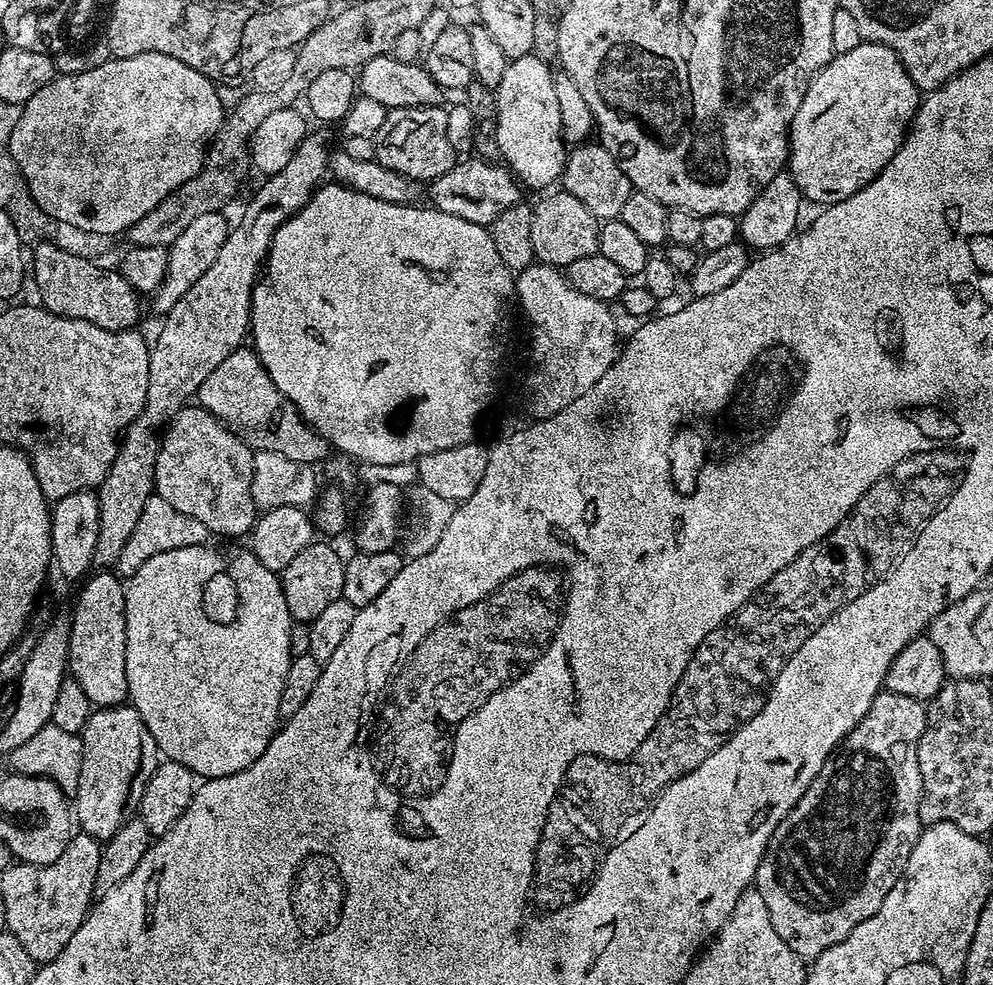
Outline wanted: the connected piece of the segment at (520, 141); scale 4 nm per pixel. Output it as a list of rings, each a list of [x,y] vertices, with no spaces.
[[[536,54],[509,59],[506,75],[494,90],[498,102],[496,137],[500,154],[508,171],[525,189],[551,189],[555,185],[552,183],[555,180],[557,183],[564,174],[566,144],[560,130],[558,98],[554,95],[556,76],[548,67],[549,61]]]

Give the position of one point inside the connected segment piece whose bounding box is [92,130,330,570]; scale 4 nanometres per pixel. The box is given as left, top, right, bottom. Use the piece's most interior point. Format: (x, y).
(214, 318)

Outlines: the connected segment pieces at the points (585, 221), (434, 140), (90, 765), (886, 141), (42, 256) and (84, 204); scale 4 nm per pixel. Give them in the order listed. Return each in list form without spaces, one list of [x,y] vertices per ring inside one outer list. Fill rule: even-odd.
[[[552,190],[541,196],[544,197],[532,204],[530,222],[530,239],[534,245],[536,260],[541,264],[566,266],[570,262],[578,262],[578,258],[597,255],[600,250],[598,236],[601,221],[590,214],[590,210],[586,210],[586,206],[582,206],[582,202],[574,198],[574,194]]]
[[[431,104],[430,106],[410,106],[394,108],[376,132],[375,159],[390,170],[408,176],[412,180],[431,182],[437,180],[446,170],[456,165],[458,153],[446,138],[446,114],[448,108]]]
[[[127,703],[115,708],[96,708],[82,733],[84,753],[82,774],[78,774],[78,790],[74,797],[74,820],[79,831],[98,841],[110,839],[127,820],[137,815],[142,790],[162,763],[162,753],[154,742],[154,734],[142,722],[142,714]]]
[[[861,42],[850,54],[833,55],[831,62],[810,82],[792,123],[786,168],[792,173],[803,199],[827,206],[858,194],[858,190],[870,183],[904,145],[921,99],[921,89],[914,86],[894,50],[881,44]]]
[[[40,242],[31,249],[30,276],[31,279],[32,276],[36,279],[39,303],[49,312],[66,318],[85,320],[111,332],[135,329],[139,325],[136,323],[140,320],[141,297],[125,276],[118,270],[100,268],[86,258],[78,258],[59,243]]]
[[[134,54],[134,58],[113,58],[102,62],[102,66],[94,66],[94,70],[86,70],[82,74],[70,74],[69,76],[57,75],[34,98],[30,98],[21,107],[18,126],[14,126],[14,134],[10,138],[10,150],[12,157],[18,162],[18,166],[24,175],[24,181],[28,183],[30,194],[50,218],[54,218],[63,224],[78,230],[90,230],[94,234],[106,234],[116,238],[118,234],[127,233],[138,218],[146,218],[150,210],[162,202],[182,182],[194,178],[200,167],[204,165],[206,149],[211,140],[216,137],[216,131],[220,129],[226,115],[226,110],[216,93],[217,85],[198,70],[186,66],[186,62],[178,62],[178,58],[170,58],[170,54]]]

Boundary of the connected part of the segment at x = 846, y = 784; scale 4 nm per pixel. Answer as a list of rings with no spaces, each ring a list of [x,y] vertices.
[[[881,690],[874,698],[866,718],[862,718],[862,722],[858,722],[858,726],[854,726],[854,730],[850,730],[847,738],[824,763],[822,770],[814,778],[814,782],[810,782],[806,794],[802,794],[802,798],[798,798],[796,807],[790,810],[790,814],[786,814],[786,818],[782,818],[782,822],[774,830],[768,843],[768,849],[764,851],[764,857],[761,858],[756,871],[754,887],[758,890],[758,894],[762,894],[762,902],[766,902],[766,911],[770,914],[770,923],[774,926],[774,930],[778,930],[778,938],[782,938],[782,942],[786,942],[786,946],[790,946],[790,950],[794,950],[794,954],[800,961],[817,960],[819,956],[826,954],[826,950],[830,950],[830,946],[838,946],[838,942],[847,938],[850,930],[854,930],[854,926],[858,926],[862,922],[866,922],[866,918],[878,914],[878,906],[882,906],[882,902],[886,902],[886,894],[890,894],[890,890],[894,890],[894,882],[898,882],[898,878],[902,878],[908,865],[910,850],[914,850],[922,831],[920,823],[922,774],[918,770],[916,743],[922,738],[922,730],[926,726],[927,717],[925,705],[921,701],[906,698],[906,694],[894,694]]]

